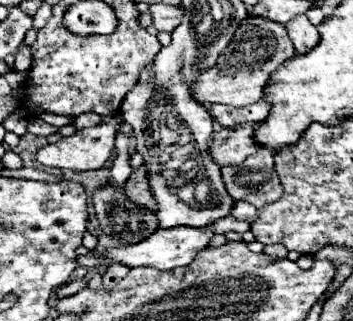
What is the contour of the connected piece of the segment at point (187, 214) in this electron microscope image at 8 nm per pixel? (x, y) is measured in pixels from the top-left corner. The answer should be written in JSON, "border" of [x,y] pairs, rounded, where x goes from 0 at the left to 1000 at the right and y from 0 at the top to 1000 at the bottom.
{"border":[[[414,474],[399,480],[408,514],[419,526],[419,561],[431,579],[431,611],[442,623],[442,673],[453,710],[487,710],[487,704],[550,704],[572,710],[595,692],[612,692],[635,673],[646,673],[663,623],[646,617],[646,598],[618,598],[601,617],[601,642],[578,648],[544,648],[527,629],[501,614],[493,592],[459,548],[462,517],[448,498],[414,498]]]}

